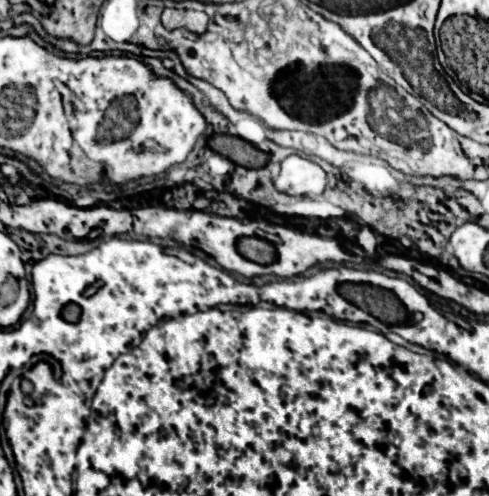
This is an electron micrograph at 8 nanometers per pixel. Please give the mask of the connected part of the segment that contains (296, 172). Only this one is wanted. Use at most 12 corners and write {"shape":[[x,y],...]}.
{"shape":[[288,156],[274,186],[292,196],[322,194],[328,176],[314,160]]}

